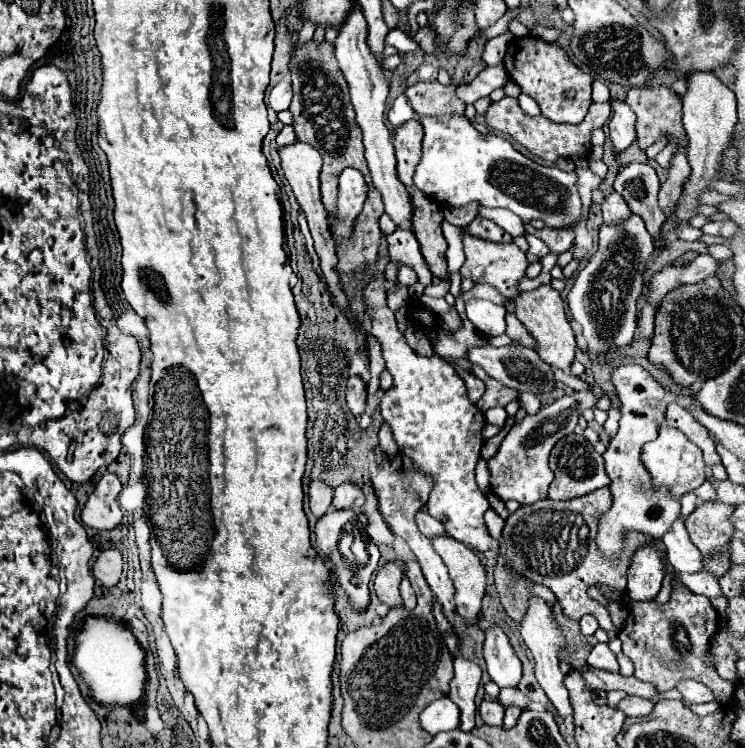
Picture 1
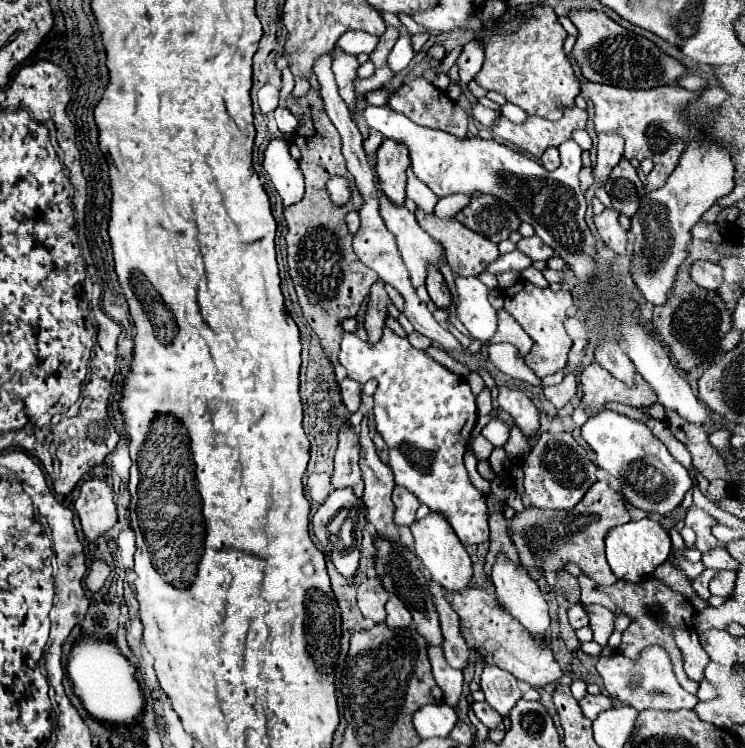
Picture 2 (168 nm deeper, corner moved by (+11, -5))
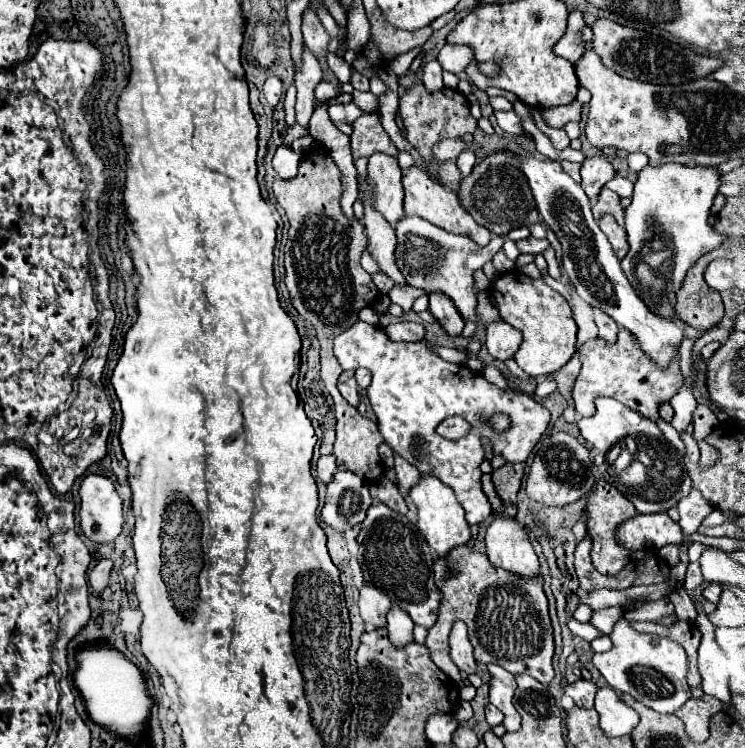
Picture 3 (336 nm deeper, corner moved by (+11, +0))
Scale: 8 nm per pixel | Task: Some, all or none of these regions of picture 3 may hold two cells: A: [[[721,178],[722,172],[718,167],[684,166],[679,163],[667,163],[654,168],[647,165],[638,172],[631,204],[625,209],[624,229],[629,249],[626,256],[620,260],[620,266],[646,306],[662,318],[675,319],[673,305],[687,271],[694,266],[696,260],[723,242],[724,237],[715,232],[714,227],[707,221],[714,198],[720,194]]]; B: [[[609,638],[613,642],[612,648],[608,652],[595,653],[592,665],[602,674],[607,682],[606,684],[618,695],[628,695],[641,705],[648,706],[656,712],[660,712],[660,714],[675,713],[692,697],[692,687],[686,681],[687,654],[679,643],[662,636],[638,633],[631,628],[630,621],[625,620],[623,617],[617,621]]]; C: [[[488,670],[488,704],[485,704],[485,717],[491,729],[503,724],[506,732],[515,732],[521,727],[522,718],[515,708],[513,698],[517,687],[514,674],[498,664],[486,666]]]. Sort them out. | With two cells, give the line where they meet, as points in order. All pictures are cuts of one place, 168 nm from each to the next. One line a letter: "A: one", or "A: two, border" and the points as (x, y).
A: one
B: one
C: two, border (489, 703), (492, 703), (503, 715), (502, 723)

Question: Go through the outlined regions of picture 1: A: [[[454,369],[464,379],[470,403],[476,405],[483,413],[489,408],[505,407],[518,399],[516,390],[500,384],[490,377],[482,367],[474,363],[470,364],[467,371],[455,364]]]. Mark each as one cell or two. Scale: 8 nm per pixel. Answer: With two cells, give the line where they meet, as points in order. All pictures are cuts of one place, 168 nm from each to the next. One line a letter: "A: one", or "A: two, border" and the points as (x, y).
A: two, border (467, 371), (477, 377), (484, 385), (484, 392), (475, 404)

